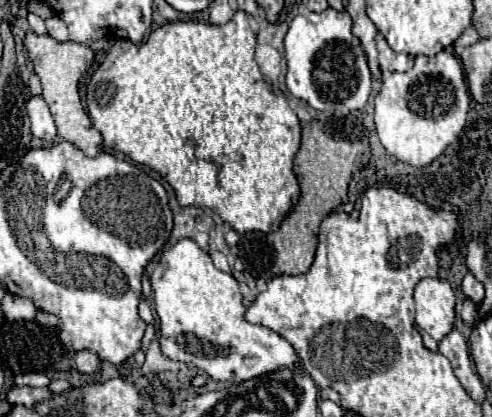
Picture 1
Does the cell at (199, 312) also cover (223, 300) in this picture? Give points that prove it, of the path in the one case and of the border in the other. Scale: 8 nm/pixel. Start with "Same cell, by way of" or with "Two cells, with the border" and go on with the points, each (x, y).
Same cell, by way of (215, 308)

